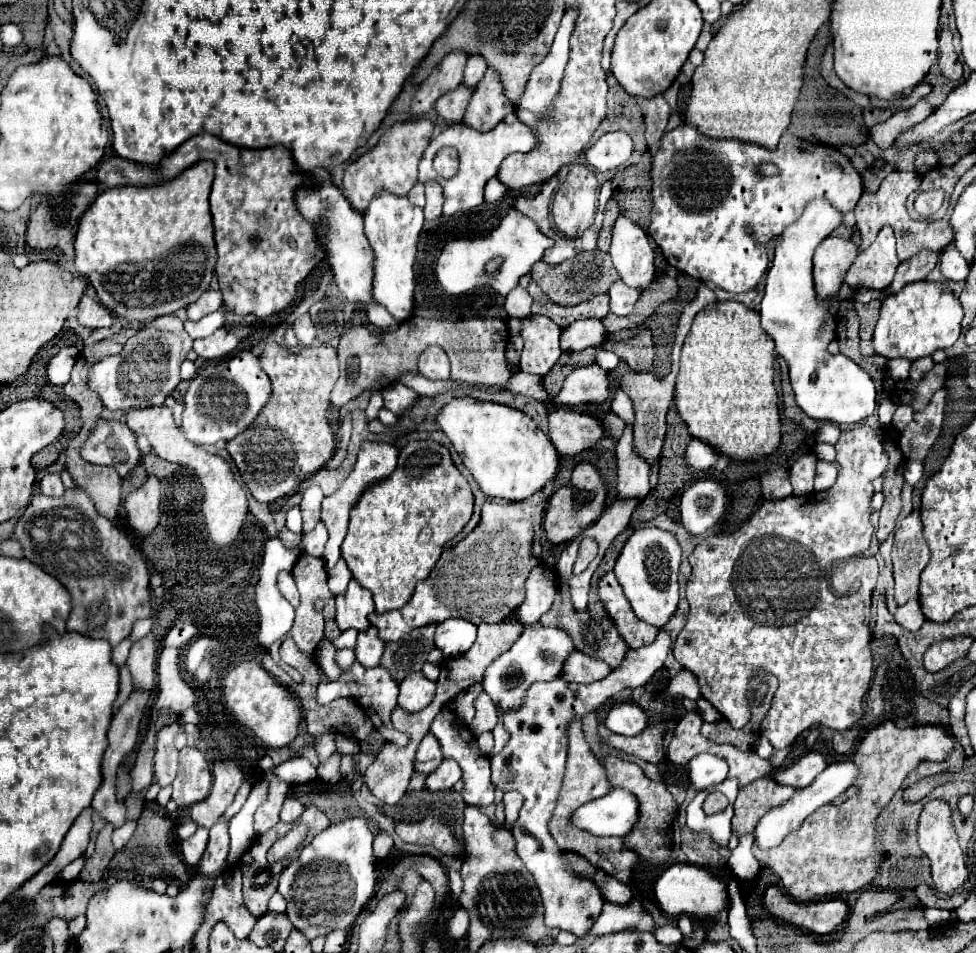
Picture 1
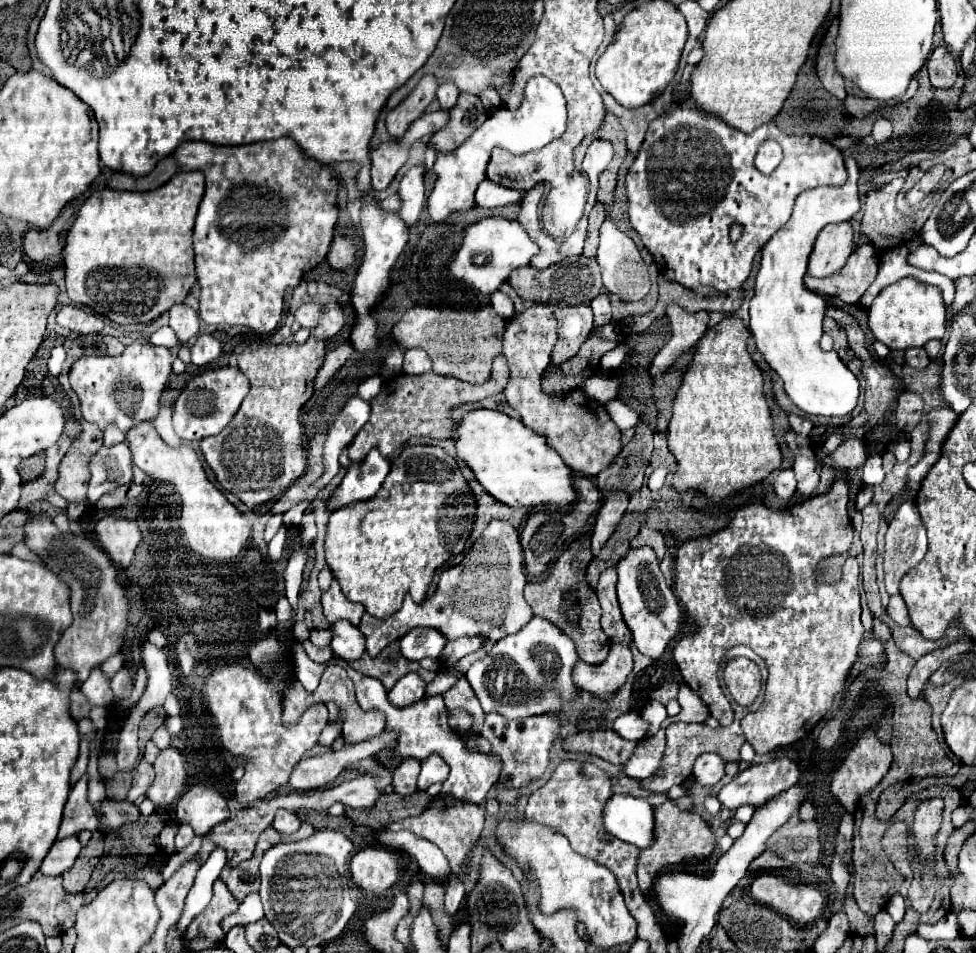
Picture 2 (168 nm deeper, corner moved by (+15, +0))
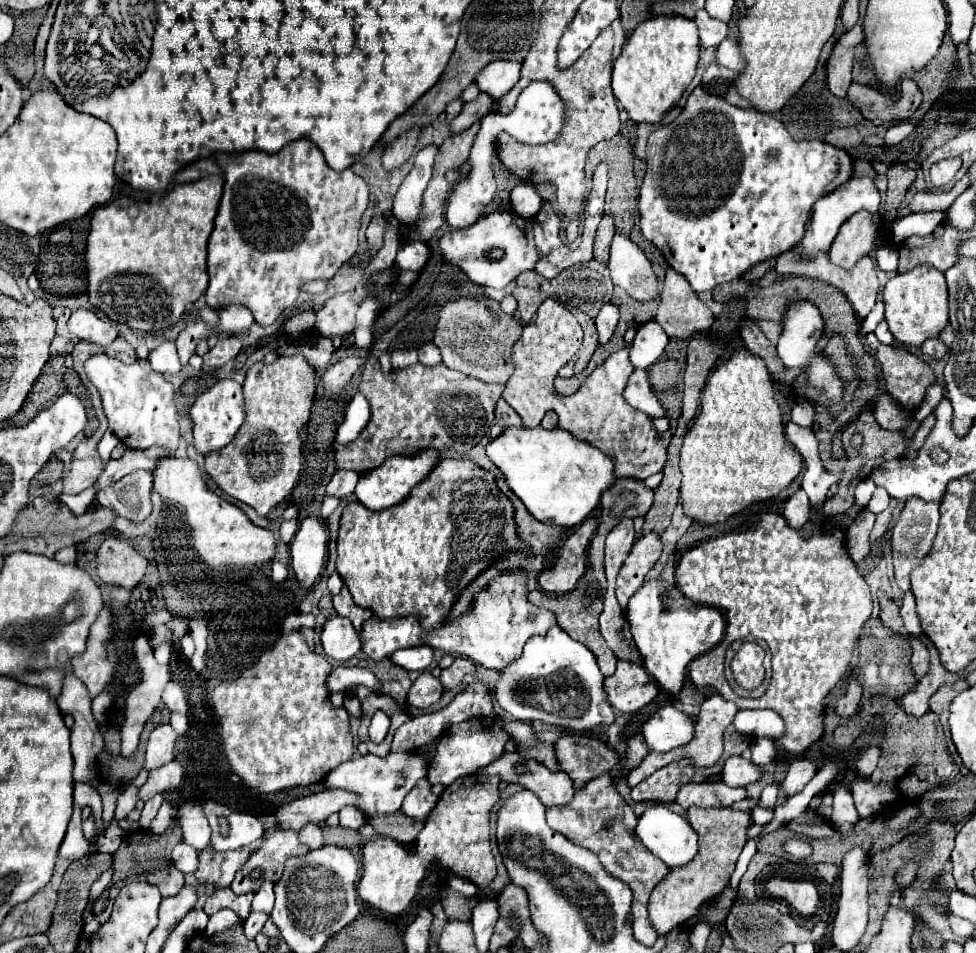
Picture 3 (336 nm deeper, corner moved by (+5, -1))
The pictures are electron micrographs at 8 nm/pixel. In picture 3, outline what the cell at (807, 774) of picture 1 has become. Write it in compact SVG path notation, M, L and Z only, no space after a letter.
M701 782L701 784L685 784L679 788L675 802L685 810L689 806L733 806L735 802L745 798L745 788L731 788L723 782Z

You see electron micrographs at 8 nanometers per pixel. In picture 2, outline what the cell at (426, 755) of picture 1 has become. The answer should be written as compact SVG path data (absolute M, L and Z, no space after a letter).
M407 757L393 771L393 789L401 795L409 795L417 791L417 775L419 775L419 759Z

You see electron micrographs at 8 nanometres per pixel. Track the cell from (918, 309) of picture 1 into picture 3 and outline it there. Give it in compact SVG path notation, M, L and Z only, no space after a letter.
M921 264L907 274L893 276L885 290L885 320L893 338L907 346L921 346L927 338L939 336L939 332L949 322L949 302L947 302L947 284L943 272L929 264Z

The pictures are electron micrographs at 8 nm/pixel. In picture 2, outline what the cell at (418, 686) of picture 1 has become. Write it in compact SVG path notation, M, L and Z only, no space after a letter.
M417 673L403 675L395 683L393 691L389 691L391 705L395 705L395 707L409 707L409 705L421 701L423 699L423 693L425 693L425 687L423 685L425 683L423 683L423 679Z

